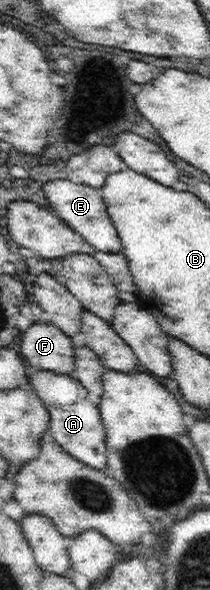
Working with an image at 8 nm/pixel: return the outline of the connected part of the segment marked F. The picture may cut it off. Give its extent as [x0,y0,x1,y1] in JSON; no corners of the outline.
[20,322,75,375]

